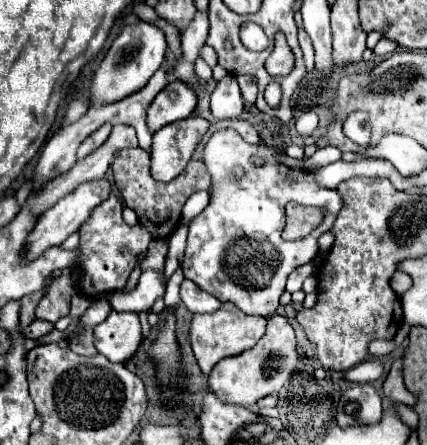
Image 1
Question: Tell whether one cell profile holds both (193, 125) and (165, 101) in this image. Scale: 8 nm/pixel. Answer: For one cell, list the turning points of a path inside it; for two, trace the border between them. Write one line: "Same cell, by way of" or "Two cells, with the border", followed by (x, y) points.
Two cells, with the border (153, 135), (164, 126), (194, 114)

